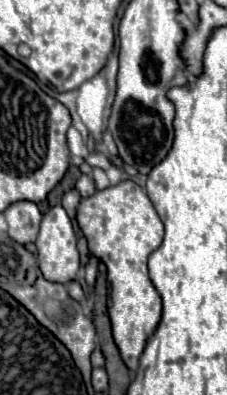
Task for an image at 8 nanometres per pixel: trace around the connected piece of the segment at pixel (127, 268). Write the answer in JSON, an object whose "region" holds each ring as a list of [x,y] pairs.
{"region":[[[122,180],[116,186],[98,190],[92,194],[92,198],[82,198],[78,204],[76,220],[84,238],[88,240],[90,256],[98,258],[106,266],[112,336],[124,364],[136,372],[144,344],[156,330],[162,316],[162,302],[148,278],[146,262],[152,250],[156,250],[162,242],[164,224],[144,188],[132,180]]]}

